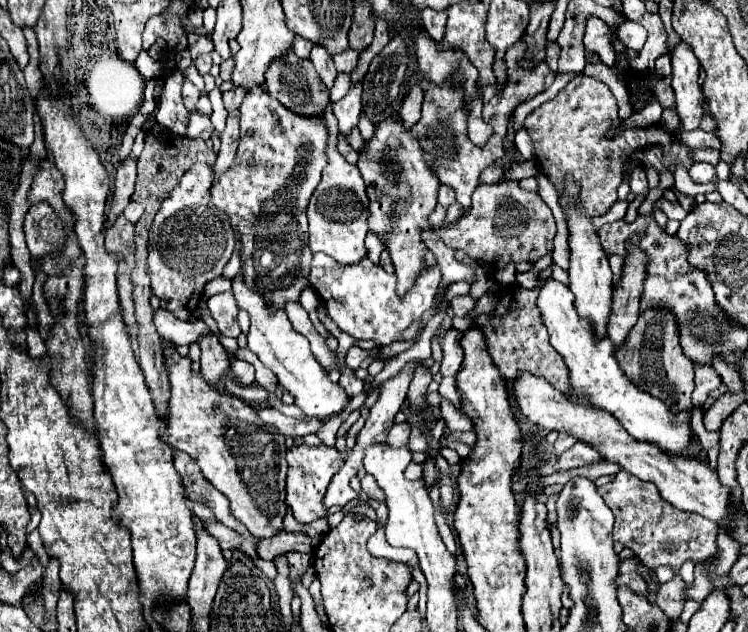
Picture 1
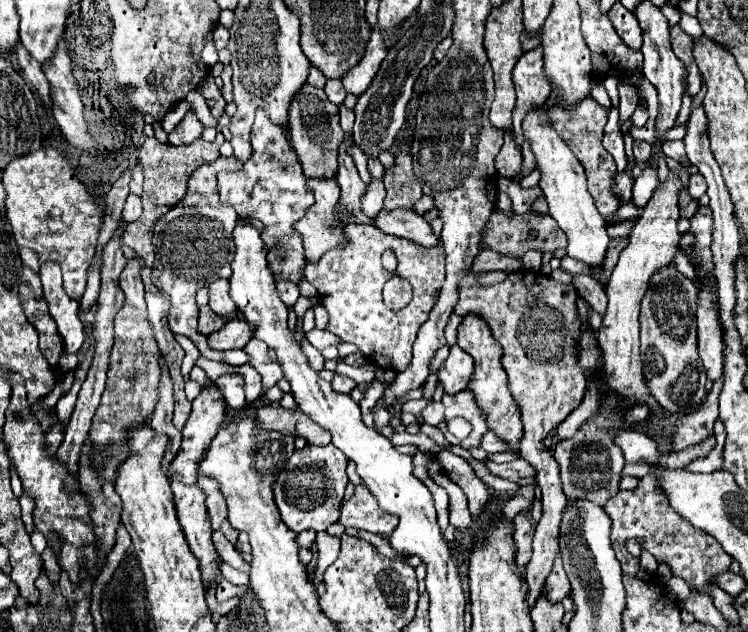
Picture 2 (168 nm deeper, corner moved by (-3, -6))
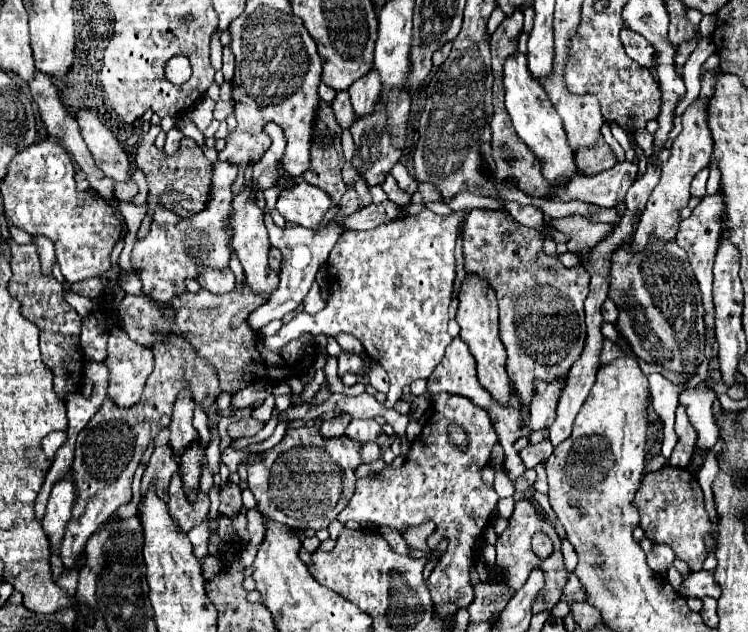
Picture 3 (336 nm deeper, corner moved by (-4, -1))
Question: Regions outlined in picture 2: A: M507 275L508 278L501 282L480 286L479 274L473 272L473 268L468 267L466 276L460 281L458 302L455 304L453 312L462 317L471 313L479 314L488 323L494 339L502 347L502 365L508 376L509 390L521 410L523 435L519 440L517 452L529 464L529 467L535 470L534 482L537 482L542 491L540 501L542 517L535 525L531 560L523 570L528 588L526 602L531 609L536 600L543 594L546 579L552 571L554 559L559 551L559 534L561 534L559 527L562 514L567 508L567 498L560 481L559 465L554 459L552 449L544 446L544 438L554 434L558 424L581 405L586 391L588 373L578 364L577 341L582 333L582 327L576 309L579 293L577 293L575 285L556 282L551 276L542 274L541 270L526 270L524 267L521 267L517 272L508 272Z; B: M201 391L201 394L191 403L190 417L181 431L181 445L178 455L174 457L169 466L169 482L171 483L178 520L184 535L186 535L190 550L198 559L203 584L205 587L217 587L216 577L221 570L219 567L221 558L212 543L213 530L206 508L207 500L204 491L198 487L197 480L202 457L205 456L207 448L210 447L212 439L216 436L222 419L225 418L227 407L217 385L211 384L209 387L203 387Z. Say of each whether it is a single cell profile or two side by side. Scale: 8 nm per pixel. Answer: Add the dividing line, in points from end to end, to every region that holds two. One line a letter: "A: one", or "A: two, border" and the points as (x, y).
A: one
B: one

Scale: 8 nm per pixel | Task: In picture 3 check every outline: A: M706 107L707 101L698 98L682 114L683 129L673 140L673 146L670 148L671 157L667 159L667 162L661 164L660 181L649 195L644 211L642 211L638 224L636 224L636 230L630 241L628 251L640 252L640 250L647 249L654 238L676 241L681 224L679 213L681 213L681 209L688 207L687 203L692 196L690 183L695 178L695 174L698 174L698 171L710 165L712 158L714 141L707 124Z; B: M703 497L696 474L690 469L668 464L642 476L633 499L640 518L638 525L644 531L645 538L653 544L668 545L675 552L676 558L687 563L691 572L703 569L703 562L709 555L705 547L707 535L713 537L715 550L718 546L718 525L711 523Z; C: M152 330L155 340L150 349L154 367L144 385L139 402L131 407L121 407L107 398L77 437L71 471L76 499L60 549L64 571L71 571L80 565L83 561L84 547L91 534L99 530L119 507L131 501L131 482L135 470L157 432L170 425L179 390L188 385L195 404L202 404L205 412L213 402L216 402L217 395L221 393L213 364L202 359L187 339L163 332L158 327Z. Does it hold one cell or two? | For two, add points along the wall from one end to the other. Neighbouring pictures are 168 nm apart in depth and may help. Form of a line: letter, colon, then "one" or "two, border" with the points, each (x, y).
A: one
B: one
C: one

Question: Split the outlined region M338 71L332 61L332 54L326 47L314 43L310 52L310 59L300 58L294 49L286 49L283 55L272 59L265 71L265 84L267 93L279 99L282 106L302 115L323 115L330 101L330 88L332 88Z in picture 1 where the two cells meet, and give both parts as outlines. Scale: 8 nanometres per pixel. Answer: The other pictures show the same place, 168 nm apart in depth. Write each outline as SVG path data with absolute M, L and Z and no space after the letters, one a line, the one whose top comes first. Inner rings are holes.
M314 43L310 52L310 60L315 66L315 71L319 73L321 81L326 84L327 89L332 88L335 77L338 74L332 61L332 54L328 52L326 47L319 45L319 43Z
M286 49L283 55L272 59L265 71L267 93L279 99L282 106L302 115L323 115L330 101L330 89L321 81L319 73L310 59L300 58L294 49Z

